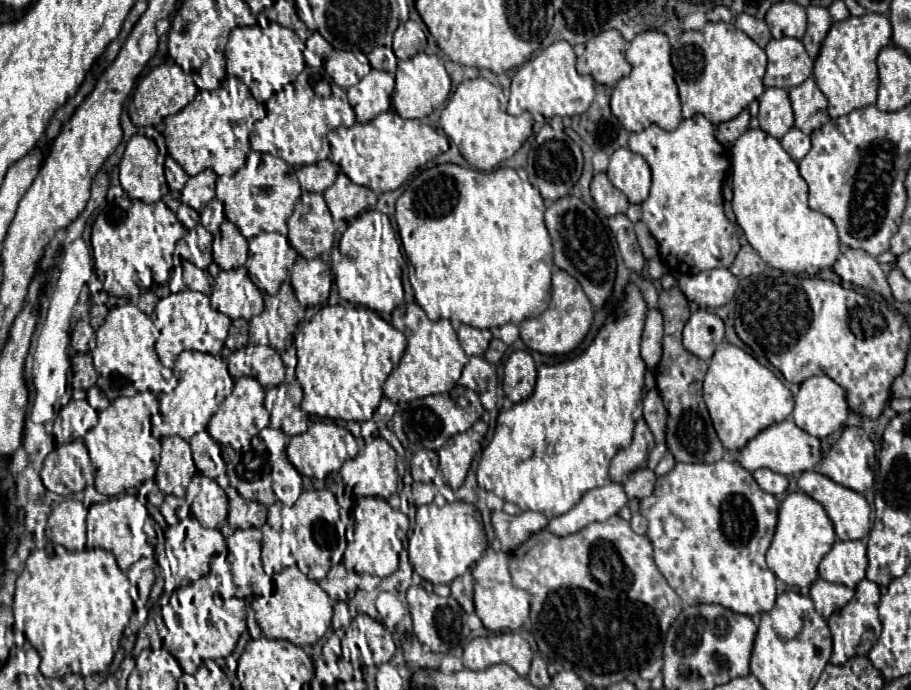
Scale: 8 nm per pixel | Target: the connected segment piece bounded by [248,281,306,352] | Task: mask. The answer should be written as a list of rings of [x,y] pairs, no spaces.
[[[285,281],[279,292],[274,295],[264,295],[264,311],[249,321],[249,341],[257,345],[267,345],[282,352],[292,345],[292,337],[300,320],[305,317],[306,309],[297,301],[289,281]]]

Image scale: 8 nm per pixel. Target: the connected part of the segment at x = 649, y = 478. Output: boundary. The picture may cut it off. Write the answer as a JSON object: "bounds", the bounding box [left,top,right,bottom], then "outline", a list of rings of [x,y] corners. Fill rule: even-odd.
{"bounds":[623,468,655,498],"outline":[[[639,468],[637,472],[633,472],[633,476],[629,476],[629,480],[623,484],[625,492],[629,498],[645,498],[653,492],[653,486],[655,486],[655,472],[649,470],[649,468]]]}

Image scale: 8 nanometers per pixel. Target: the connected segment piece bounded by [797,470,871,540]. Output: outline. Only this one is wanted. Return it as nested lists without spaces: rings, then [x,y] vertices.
[[[809,470],[809,472],[803,472],[799,478],[797,478],[797,486],[801,492],[805,492],[807,496],[811,496],[813,500],[817,500],[827,516],[831,518],[833,526],[835,526],[835,534],[839,540],[861,540],[869,534],[871,530],[871,506],[867,504],[865,496],[859,494],[859,492],[853,492],[849,488],[843,488],[839,484],[835,484],[833,480],[829,480],[827,476],[815,472],[815,470]]]

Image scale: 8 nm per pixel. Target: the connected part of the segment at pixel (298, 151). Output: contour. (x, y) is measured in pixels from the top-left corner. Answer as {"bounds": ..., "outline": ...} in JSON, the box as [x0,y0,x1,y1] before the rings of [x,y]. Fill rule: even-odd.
{"bounds":[249,66,356,168],"outline":[[[307,66],[293,84],[287,84],[280,92],[273,94],[265,107],[266,117],[255,122],[255,128],[249,134],[250,146],[257,152],[269,152],[273,156],[283,158],[293,168],[327,159],[330,154],[330,144],[327,140],[329,126],[351,127],[356,122],[355,112],[347,102],[347,92],[333,84],[333,80],[323,68]],[[321,76],[327,78],[331,84],[331,98],[319,98],[313,92],[311,82],[321,80]]]}

